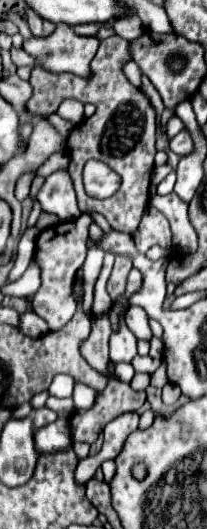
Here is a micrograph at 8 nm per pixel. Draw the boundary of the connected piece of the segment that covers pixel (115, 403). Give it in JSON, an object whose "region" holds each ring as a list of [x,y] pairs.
{"region":[[[110,378],[108,386],[98,394],[94,408],[76,410],[70,416],[72,440],[92,444],[110,420],[124,412],[136,412],[144,400],[144,392],[132,390],[130,384],[124,384],[118,378]]]}

